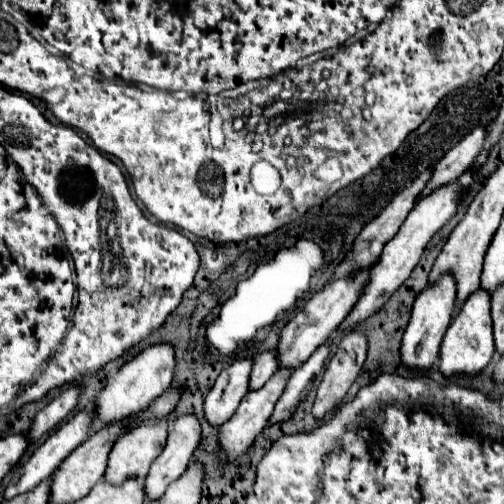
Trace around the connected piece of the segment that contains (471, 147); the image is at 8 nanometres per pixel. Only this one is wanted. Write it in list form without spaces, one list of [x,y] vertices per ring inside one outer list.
[[[486,126],[474,128],[460,144],[456,144],[442,160],[438,160],[436,172],[432,172],[432,180],[428,182],[428,188],[420,192],[420,196],[428,196],[428,192],[434,192],[440,184],[448,184],[448,180],[456,180],[460,172],[468,170],[468,166],[482,148],[484,136],[486,136]]]

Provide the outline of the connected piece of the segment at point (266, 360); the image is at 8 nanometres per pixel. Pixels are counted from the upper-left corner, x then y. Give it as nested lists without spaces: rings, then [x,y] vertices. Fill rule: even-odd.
[[[274,350],[256,356],[254,364],[252,364],[250,378],[248,378],[248,388],[250,390],[260,390],[270,380],[270,376],[274,372],[276,372],[276,352]]]

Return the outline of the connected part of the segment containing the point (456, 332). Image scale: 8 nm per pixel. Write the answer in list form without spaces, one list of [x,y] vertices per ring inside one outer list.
[[[476,290],[462,310],[454,316],[450,328],[444,334],[442,346],[440,346],[440,372],[444,378],[450,376],[474,376],[482,372],[492,356],[494,356],[494,340],[492,340],[492,318],[490,318],[490,294],[484,290]]]

